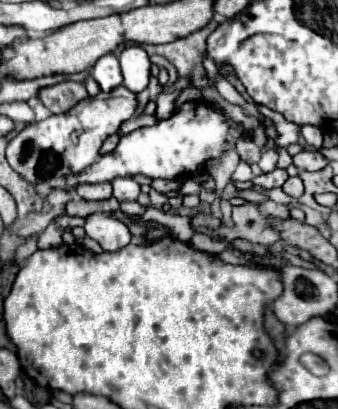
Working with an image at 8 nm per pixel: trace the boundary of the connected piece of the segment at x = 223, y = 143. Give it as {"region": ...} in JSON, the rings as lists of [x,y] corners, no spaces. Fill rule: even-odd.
{"region":[[[186,102],[182,108],[176,108],[170,120],[160,120],[156,126],[146,126],[134,130],[120,138],[114,152],[100,156],[92,166],[78,174],[66,176],[66,186],[74,188],[78,184],[96,184],[108,182],[116,176],[136,176],[144,174],[150,178],[180,178],[184,174],[192,176],[200,172],[206,160],[220,156],[224,150],[234,148],[240,128],[226,120],[218,108],[198,102]]]}

